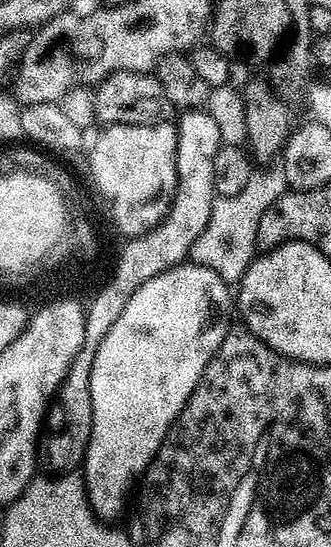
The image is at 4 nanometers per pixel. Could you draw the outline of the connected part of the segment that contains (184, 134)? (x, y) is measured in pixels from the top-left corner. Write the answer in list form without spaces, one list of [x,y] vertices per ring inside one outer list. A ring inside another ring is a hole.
[[[185,109],[180,112],[176,120],[177,152],[175,153],[175,169],[177,170],[177,188],[169,206],[169,212],[159,220],[150,231],[142,235],[135,235],[124,240],[121,252],[115,255],[118,263],[116,278],[109,287],[99,289],[97,295],[89,304],[85,315],[85,328],[83,329],[83,345],[79,353],[73,358],[69,372],[65,374],[65,381],[61,384],[59,400],[61,411],[65,414],[65,428],[58,435],[42,442],[39,455],[50,467],[53,473],[69,473],[73,467],[82,462],[85,450],[91,441],[91,365],[95,361],[95,353],[107,337],[107,329],[115,325],[119,313],[123,313],[127,301],[131,301],[131,293],[143,285],[143,281],[151,281],[159,273],[189,259],[189,250],[195,241],[207,229],[211,221],[211,209],[215,198],[215,153],[223,145],[219,137],[219,128],[215,125],[215,117],[207,109]]]

